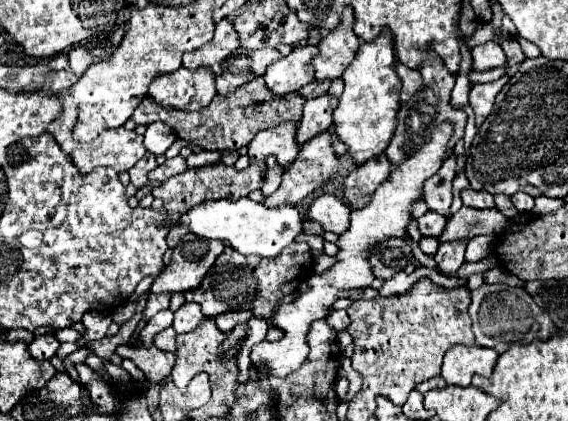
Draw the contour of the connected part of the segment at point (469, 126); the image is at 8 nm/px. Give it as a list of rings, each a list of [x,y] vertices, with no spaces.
[[[464,105],[462,109],[464,109],[464,111],[466,111],[468,115],[468,122],[465,126],[465,132],[463,137],[465,148],[465,161],[466,161],[470,155],[470,147],[476,133],[478,132],[478,128],[476,127],[475,124],[475,115],[474,112],[472,111],[472,108],[468,107],[468,105]]]

